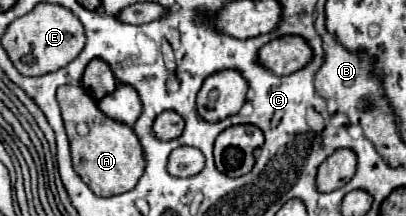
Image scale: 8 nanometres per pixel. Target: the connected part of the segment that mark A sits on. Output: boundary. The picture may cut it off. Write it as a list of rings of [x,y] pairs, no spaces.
[[[64,85],[58,89],[58,103],[66,125],[74,171],[80,179],[102,197],[132,191],[146,169],[144,149],[134,129],[122,121],[110,119],[98,107],[98,101],[82,85]]]

